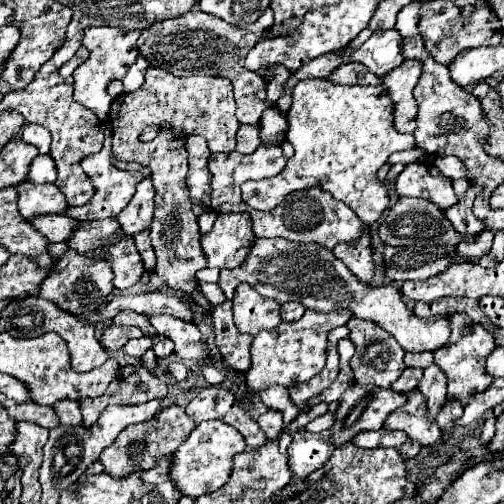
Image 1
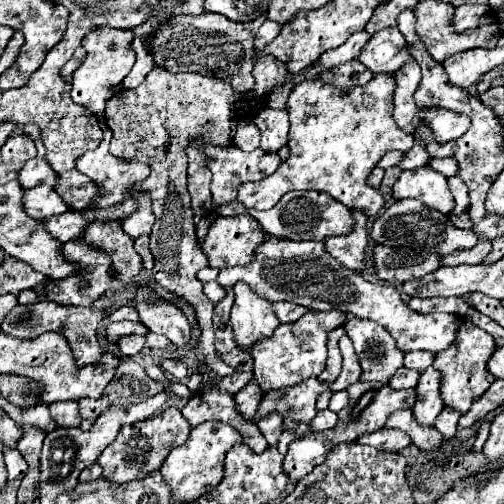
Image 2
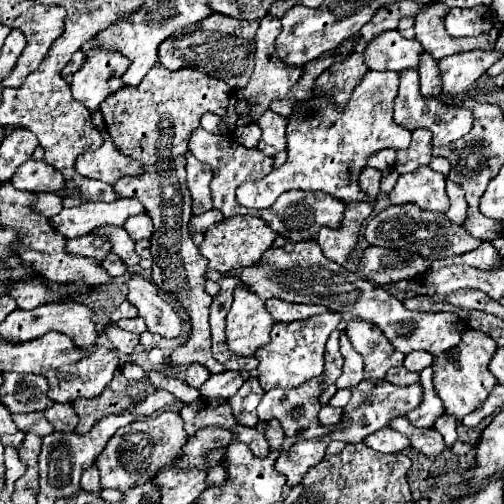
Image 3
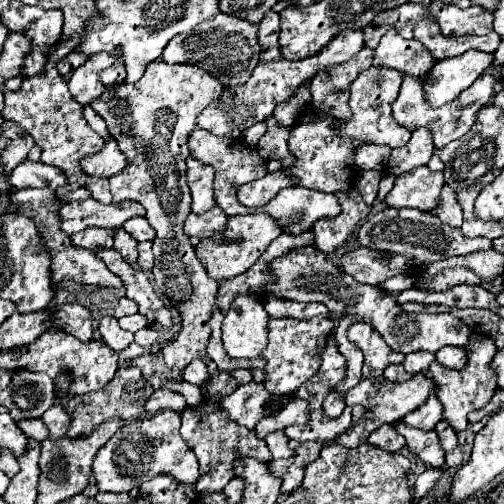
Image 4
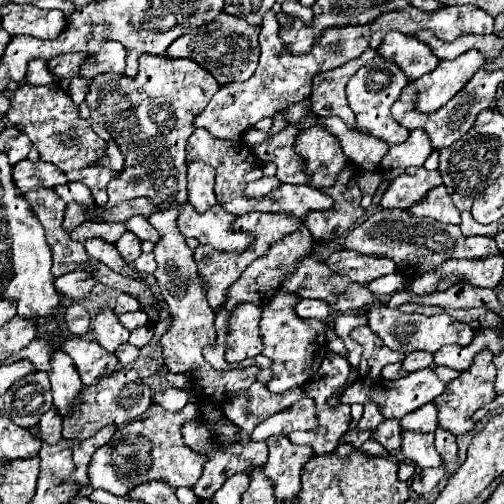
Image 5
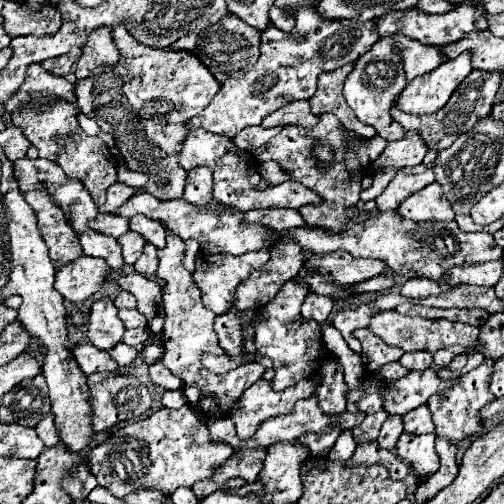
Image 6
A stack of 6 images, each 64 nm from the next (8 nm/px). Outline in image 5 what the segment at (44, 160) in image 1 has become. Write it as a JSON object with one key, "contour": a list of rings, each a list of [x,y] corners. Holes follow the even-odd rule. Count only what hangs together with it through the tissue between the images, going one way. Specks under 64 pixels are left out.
{"contour":[[[22,160],[20,164],[14,166],[12,180],[20,192],[26,192],[28,188],[36,188],[36,186],[54,188],[58,184],[68,182],[64,172],[60,172],[60,168],[56,168],[50,162],[42,162],[42,160],[38,160],[38,162]]]}

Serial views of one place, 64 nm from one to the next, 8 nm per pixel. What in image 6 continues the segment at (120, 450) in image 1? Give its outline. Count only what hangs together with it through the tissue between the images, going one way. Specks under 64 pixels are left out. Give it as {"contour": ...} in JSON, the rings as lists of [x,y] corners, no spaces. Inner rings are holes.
{"contour":[[[184,404],[180,410],[162,408],[146,420],[120,426],[104,444],[90,452],[88,466],[98,486],[108,488],[116,498],[124,498],[138,488],[160,488],[172,494],[180,486],[192,486],[208,478],[232,452],[228,444],[214,444],[204,420]]]}

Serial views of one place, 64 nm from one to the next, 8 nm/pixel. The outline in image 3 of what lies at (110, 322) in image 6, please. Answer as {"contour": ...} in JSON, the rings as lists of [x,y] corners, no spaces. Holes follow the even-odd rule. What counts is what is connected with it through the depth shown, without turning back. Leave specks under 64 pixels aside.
{"contour":[[[110,324],[106,328],[106,336],[116,346],[116,350],[122,352],[122,354],[132,354],[134,348],[140,342],[140,336],[138,334],[132,334],[132,332],[124,332],[120,328],[114,328],[114,324]]]}

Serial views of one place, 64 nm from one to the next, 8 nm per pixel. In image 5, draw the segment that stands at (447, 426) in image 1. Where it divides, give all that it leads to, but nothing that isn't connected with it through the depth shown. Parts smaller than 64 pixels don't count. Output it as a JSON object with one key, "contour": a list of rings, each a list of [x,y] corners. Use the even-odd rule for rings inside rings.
{"contour":[[[436,428],[436,450],[440,452],[444,466],[446,466],[446,474],[452,476],[458,468],[458,460],[456,460],[456,436],[444,428]]]}

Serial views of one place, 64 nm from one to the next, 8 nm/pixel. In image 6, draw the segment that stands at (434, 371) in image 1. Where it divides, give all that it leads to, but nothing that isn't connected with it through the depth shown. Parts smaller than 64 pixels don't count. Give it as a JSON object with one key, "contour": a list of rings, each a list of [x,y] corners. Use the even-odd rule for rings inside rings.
{"contour":[[[420,406],[412,412],[408,412],[404,418],[404,430],[410,432],[408,426],[414,426],[414,432],[412,434],[430,434],[434,432],[434,422],[432,422],[432,412],[428,410],[428,406]]]}

